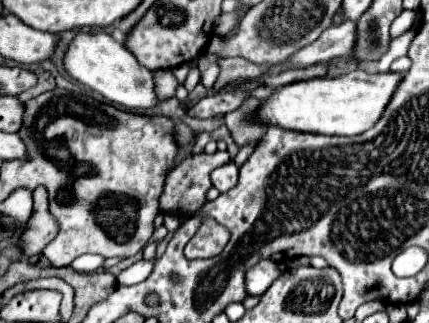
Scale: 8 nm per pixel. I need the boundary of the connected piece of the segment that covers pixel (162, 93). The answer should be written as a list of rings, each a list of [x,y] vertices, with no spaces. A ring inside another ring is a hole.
[[[158,70],[154,72],[154,80],[156,80],[156,94],[160,100],[172,98],[178,90],[178,80],[174,78],[174,74],[170,70]]]

